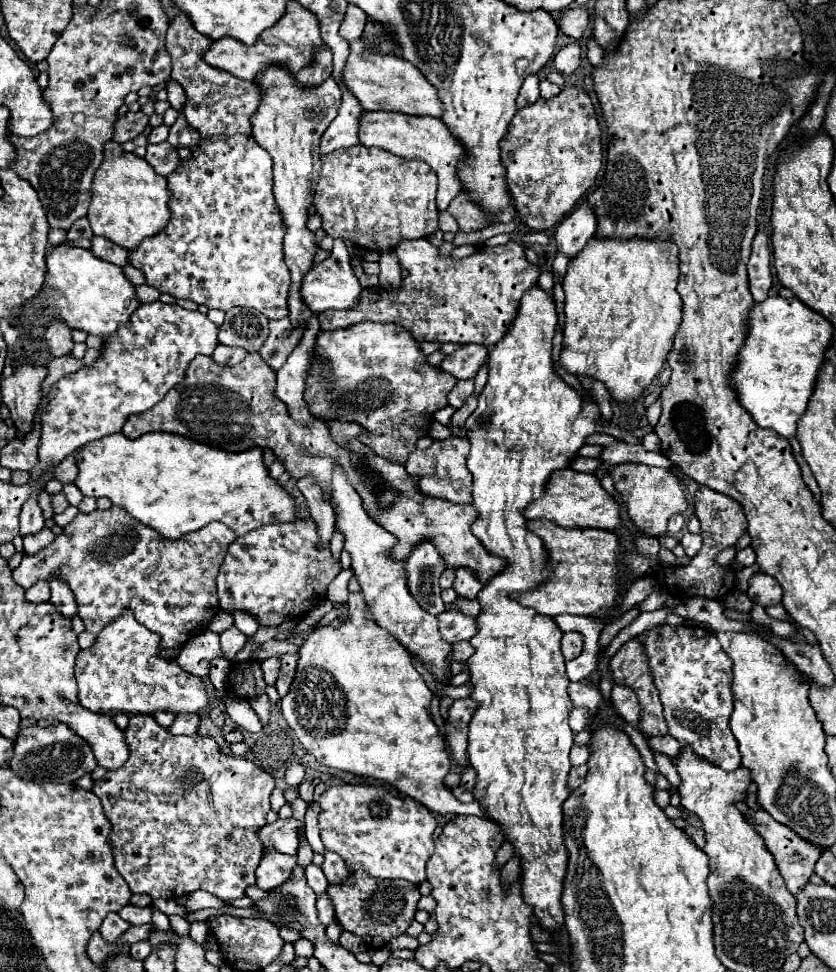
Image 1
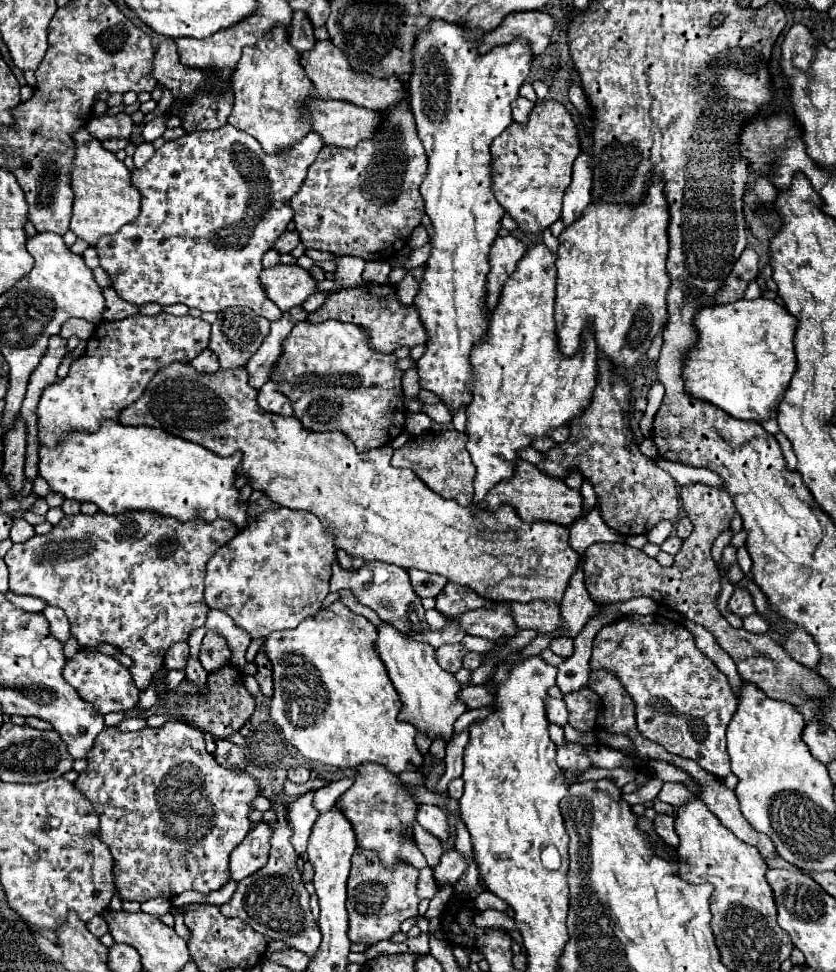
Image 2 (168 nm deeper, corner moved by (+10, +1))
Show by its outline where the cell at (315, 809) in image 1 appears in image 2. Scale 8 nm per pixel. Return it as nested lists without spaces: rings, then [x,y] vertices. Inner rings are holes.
[[[342,778],[338,782],[330,782],[328,786],[322,786],[314,792],[314,808],[318,808],[318,814],[324,814],[330,810],[340,794],[344,794],[352,786],[352,778]]]

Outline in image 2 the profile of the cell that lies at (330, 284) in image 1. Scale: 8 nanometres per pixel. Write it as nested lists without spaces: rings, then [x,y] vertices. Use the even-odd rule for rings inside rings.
[[[280,264],[264,270],[260,282],[270,300],[274,300],[282,312],[288,312],[294,306],[302,306],[312,294],[318,292],[318,280],[298,264]]]

